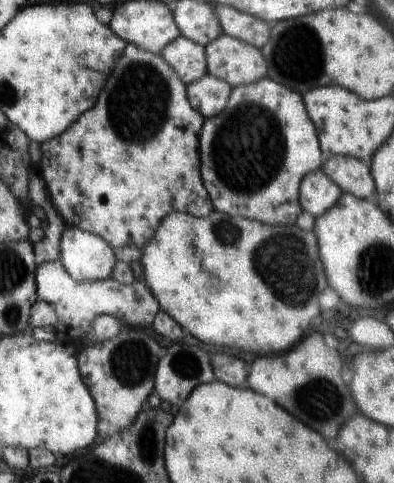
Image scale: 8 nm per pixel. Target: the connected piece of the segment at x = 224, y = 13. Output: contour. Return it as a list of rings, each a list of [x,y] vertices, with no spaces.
[[[214,5],[213,9],[221,26],[222,34],[257,49],[261,49],[268,41],[270,24],[258,17],[226,5]]]

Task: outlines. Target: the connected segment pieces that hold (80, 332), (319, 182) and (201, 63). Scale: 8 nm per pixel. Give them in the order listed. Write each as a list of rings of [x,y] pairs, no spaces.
[[[59,260],[37,266],[35,286],[39,299],[53,307],[57,317],[54,325],[56,338],[66,346],[84,344],[86,335],[91,331],[93,321],[98,316],[109,315],[130,326],[148,328],[160,312],[154,296],[138,279],[128,285],[112,278],[104,281],[74,281]]]
[[[322,168],[308,173],[299,188],[300,206],[314,218],[326,214],[326,210],[330,210],[340,196],[342,190],[323,173]]]
[[[182,35],[169,42],[160,56],[185,85],[200,80],[207,73],[205,47]]]

